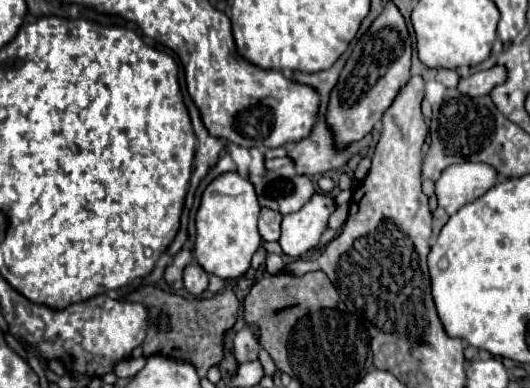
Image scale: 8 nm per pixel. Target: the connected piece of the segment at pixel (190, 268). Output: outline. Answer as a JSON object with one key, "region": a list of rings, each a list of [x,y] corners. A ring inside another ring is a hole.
{"region":[[[188,264],[184,268],[184,288],[192,294],[202,294],[208,288],[208,274],[198,264]]]}

